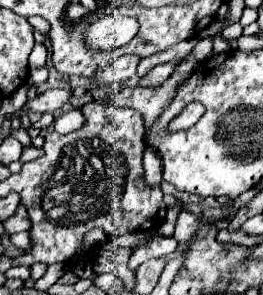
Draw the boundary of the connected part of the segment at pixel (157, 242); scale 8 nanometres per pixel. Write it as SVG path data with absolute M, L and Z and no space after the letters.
M154 233L154 237L148 243L134 249L134 253L128 261L128 267L132 271L136 271L144 261L154 259L154 257L166 257L166 255L174 253L176 247L178 247L178 241L174 237L164 237L160 233Z

